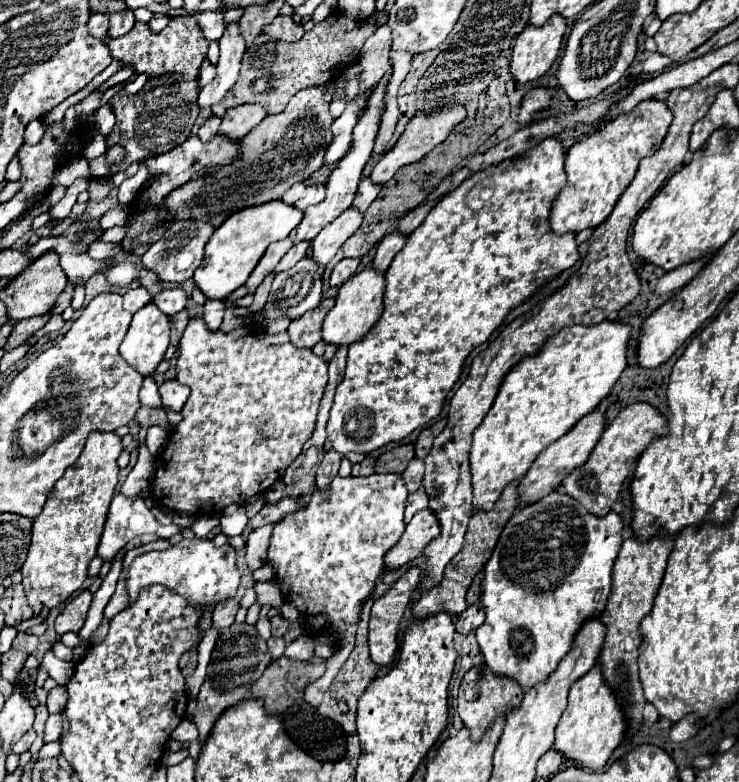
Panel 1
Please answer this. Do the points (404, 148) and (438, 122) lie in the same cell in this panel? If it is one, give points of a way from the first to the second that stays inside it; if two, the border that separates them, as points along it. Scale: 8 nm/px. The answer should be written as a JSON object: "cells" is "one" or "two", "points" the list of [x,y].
{"cells":"one","points":[[421,135]]}

